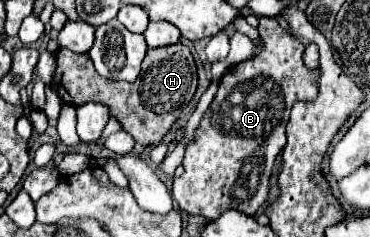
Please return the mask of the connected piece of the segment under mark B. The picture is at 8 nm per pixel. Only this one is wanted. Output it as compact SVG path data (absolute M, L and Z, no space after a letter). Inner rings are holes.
M260 16L258 22L264 50L256 58L232 66L222 76L210 110L206 110L196 130L196 138L186 148L186 156L182 162L184 174L180 178L174 178L174 200L178 202L180 210L188 214L200 214L206 220L216 220L228 208L238 208L254 216L256 210L266 204L274 160L286 144L286 122L290 116L290 108L298 100L310 102L314 100L314 96L318 96L318 76L322 76L322 72L320 68L310 70L304 64L304 44L298 42L288 30L284 30L276 18Z

